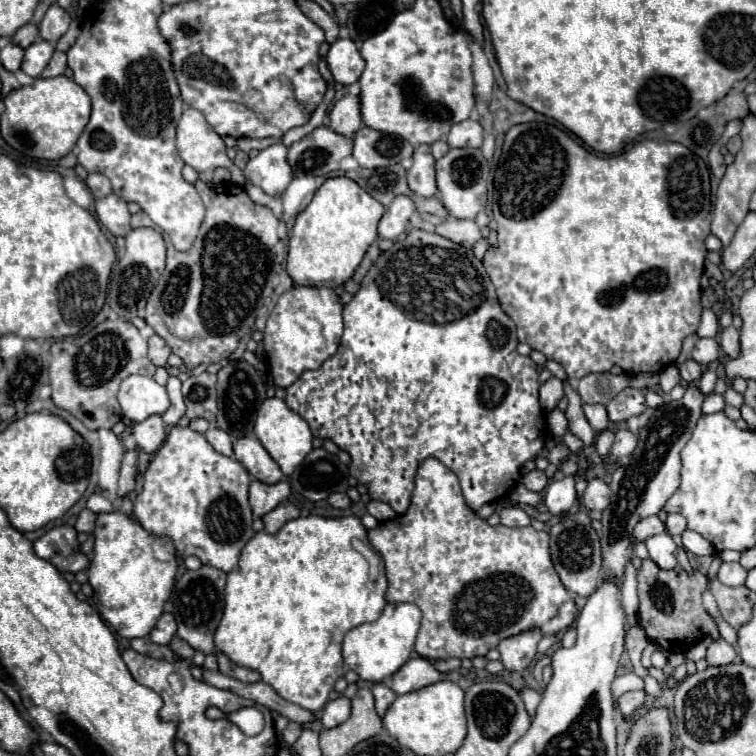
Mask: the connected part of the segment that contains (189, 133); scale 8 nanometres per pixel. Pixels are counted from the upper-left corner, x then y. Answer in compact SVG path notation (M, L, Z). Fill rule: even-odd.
M185 107L177 125L177 151L197 173L231 167L223 139L209 127L203 113Z

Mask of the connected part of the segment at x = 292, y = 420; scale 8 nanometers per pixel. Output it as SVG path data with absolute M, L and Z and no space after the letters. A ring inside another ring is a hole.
M277 397L263 401L263 405L259 407L259 415L257 415L253 431L255 431L257 439L261 441L261 445L267 449L267 453L273 457L273 461L281 467L281 471L287 477L293 473L293 469L297 465L301 465L301 461L313 449L313 435L311 435L307 421L303 421L303 417L299 417L295 411L287 409L285 401L277 399Z

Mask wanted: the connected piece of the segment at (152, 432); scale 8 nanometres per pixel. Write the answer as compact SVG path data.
M153 415L141 423L135 423L131 429L137 449L145 453L155 453L161 443L165 441L165 423L161 421L159 415Z

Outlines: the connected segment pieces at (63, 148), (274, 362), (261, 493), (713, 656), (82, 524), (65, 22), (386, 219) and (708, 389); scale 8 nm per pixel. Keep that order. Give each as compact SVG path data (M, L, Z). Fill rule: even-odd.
M65 75L53 79L37 77L33 85L11 91L3 103L5 111L1 115L1 137L5 143L33 159L47 161L61 159L73 149L91 113L89 95Z
M293 287L283 293L271 311L265 327L263 347L265 359L275 387L287 389L295 383L303 371L319 369L325 359L337 353L343 335L341 301L329 287Z
M251 481L249 487L249 503L253 509L253 515L263 517L271 509L275 509L281 501L285 501L289 495L289 483L279 481L275 485L265 485L261 481Z
M715 639L707 647L707 663L709 665L729 665L737 657L737 651L723 639Z
M83 509L83 511L79 513L79 519L77 519L77 523L75 523L75 529L77 529L79 533L91 533L91 531L95 529L95 517L97 517L97 513L93 513L93 511L89 511L89 509Z
M53 3L49 7L49 11L45 13L41 25L39 25L39 35L45 41L49 41L49 43L55 45L59 41L59 37L69 29L69 23L71 23L71 15L63 7L59 7L57 3Z
M407 195L395 197L379 221L379 237L397 239L405 233L409 217L415 213L415 203Z
M705 371L705 373L701 375L701 379L699 379L699 389L701 389L705 395L709 395L709 393L713 393L715 381L717 381L717 373L715 373L715 371Z

